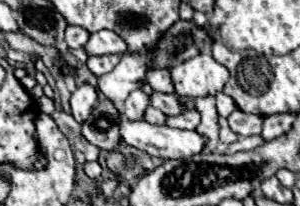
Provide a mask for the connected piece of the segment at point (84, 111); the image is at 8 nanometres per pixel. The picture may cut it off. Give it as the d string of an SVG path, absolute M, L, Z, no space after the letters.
M89 83L77 85L77 89L71 95L71 115L75 117L75 121L83 123L91 115L91 109L95 107L97 99L99 99L99 93L93 85Z

